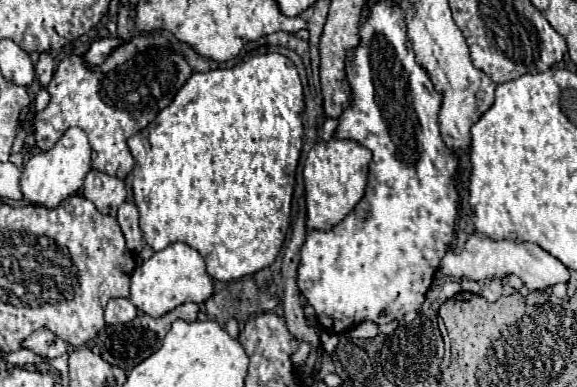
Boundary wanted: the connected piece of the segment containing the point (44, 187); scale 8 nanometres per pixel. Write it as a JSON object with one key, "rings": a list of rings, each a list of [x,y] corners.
{"rings":[[[68,128],[62,138],[46,152],[36,152],[30,156],[28,162],[24,162],[22,170],[22,194],[28,202],[46,206],[46,208],[56,208],[64,198],[72,196],[84,182],[86,174],[90,172],[90,154],[92,148],[88,144],[86,132],[82,128]]]}

